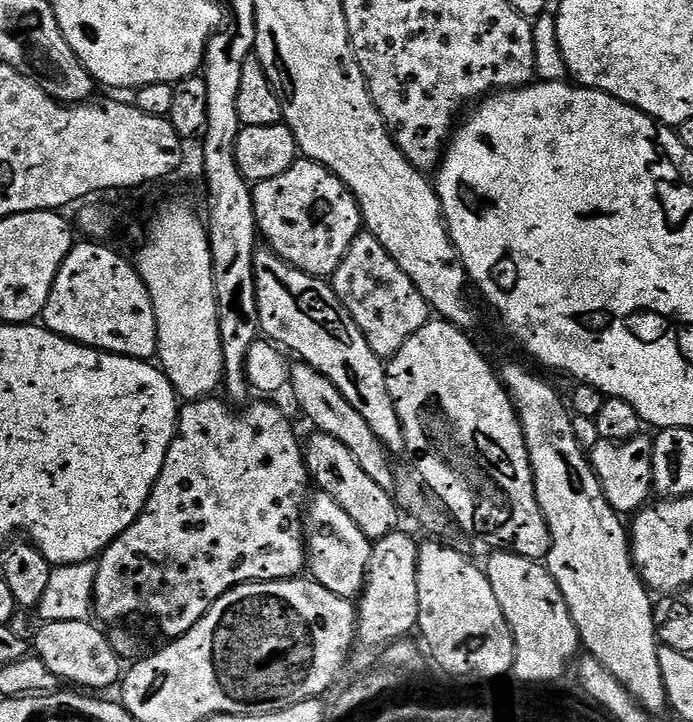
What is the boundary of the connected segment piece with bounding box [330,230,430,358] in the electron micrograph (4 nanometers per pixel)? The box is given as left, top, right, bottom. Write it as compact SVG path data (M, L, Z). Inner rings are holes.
M367 230L361 231L354 238L346 258L338 266L338 270L330 277L332 289L338 294L340 301L350 310L354 322L358 322L358 330L370 342L370 350L381 358L391 358L402 350L402 346L430 319L430 309L422 298L422 294L410 282L410 278L386 254L386 246L378 242Z

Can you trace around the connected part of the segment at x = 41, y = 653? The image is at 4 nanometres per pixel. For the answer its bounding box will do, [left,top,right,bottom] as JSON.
[34,620,122,690]

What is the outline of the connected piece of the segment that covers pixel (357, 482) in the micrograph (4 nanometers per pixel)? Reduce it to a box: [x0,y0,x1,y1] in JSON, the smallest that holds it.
[306,430,402,541]

